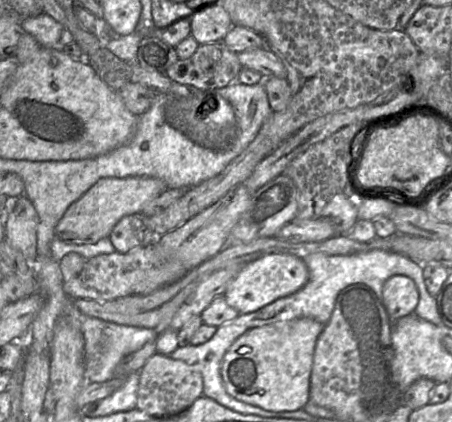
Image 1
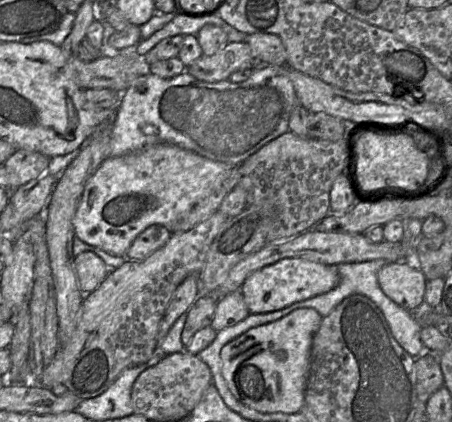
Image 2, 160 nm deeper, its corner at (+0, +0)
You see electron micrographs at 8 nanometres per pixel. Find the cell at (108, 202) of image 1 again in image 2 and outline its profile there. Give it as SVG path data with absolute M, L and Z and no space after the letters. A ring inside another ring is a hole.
M167 143L157 144L147 147L141 151L133 152L123 156L108 157L101 163L94 175L89 179L84 187L72 222L74 234L76 237L89 245L99 247L104 251L116 256L126 257L126 253L135 238L151 225L163 225L168 228L171 233L176 233L175 224L181 221L199 201L208 197L218 188L220 183L226 178L227 171L231 166L235 165L228 165L222 162L213 161L193 151L189 151L179 146Z

